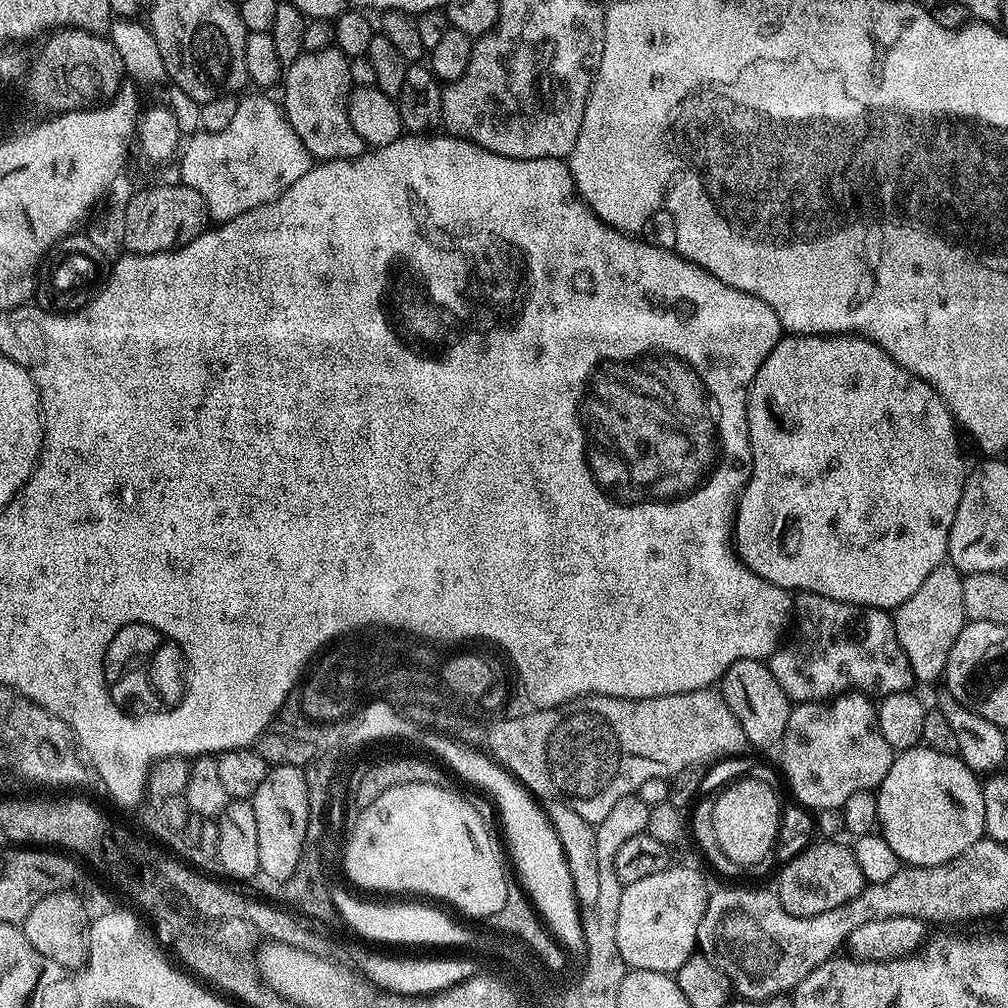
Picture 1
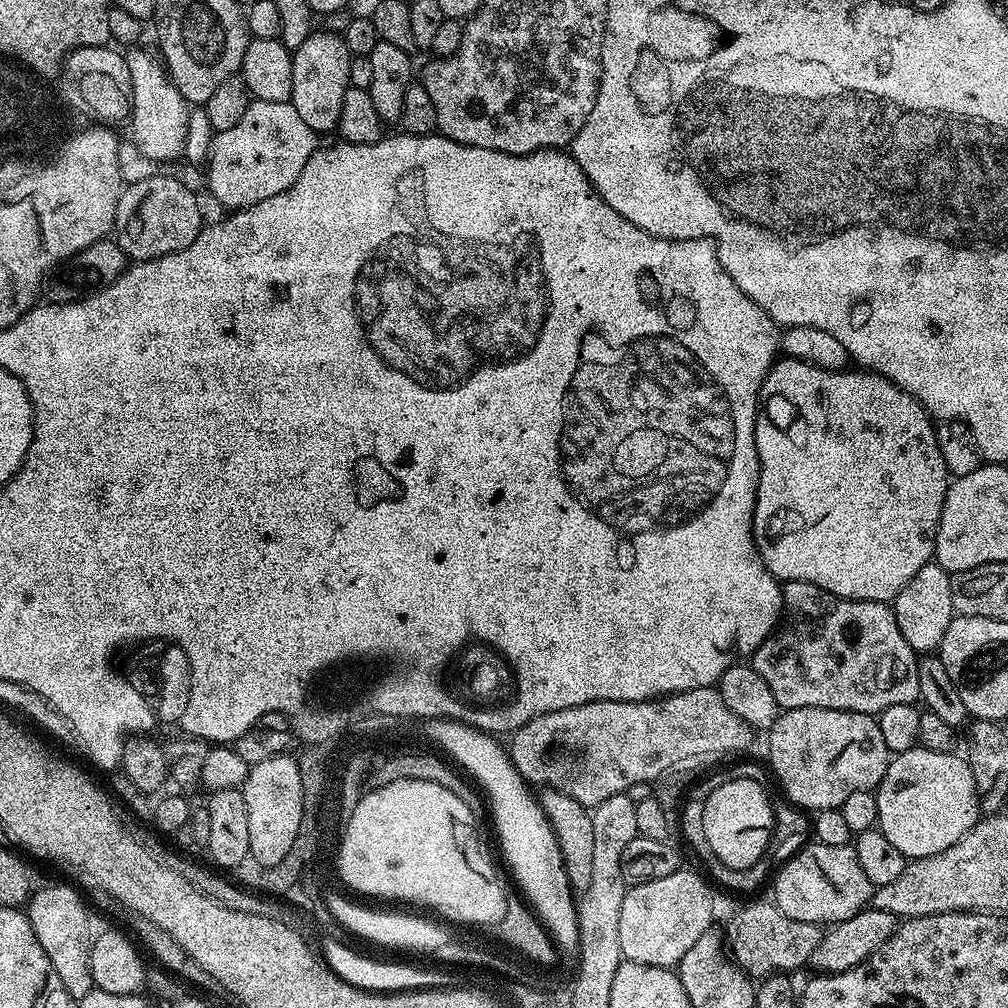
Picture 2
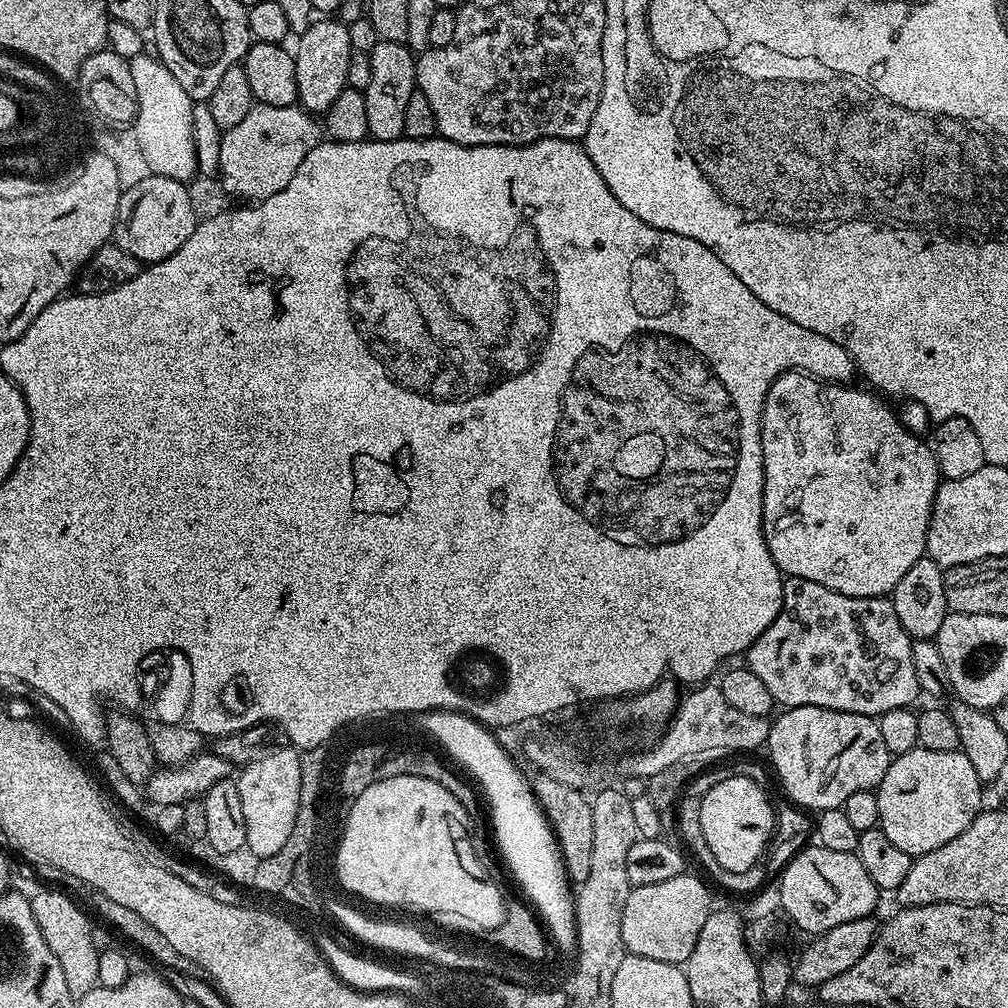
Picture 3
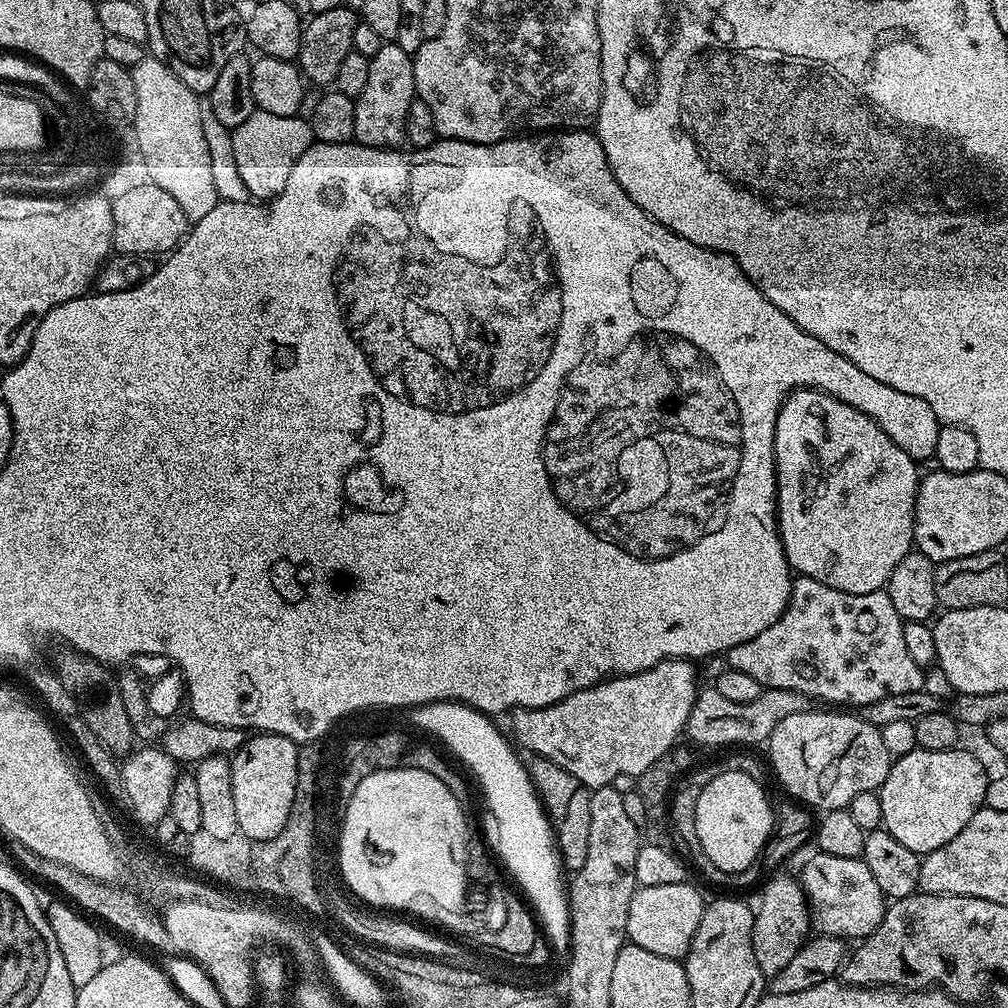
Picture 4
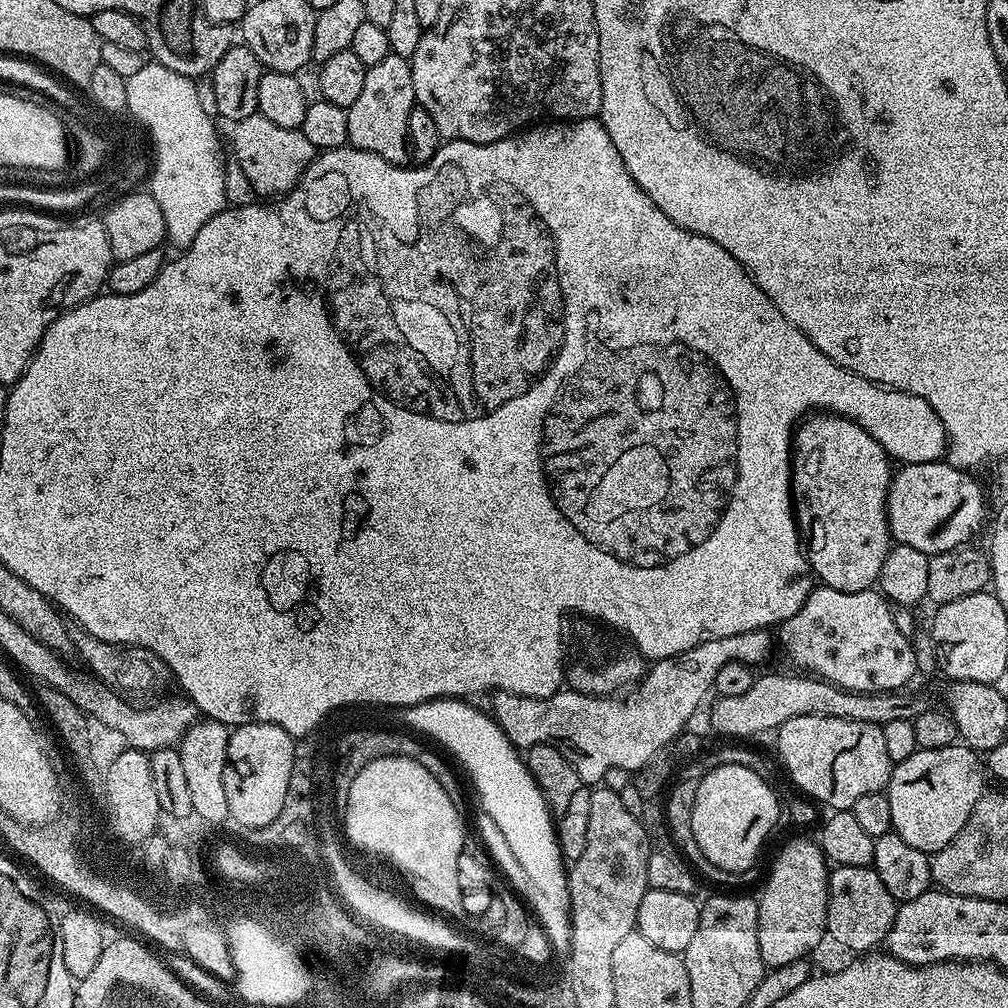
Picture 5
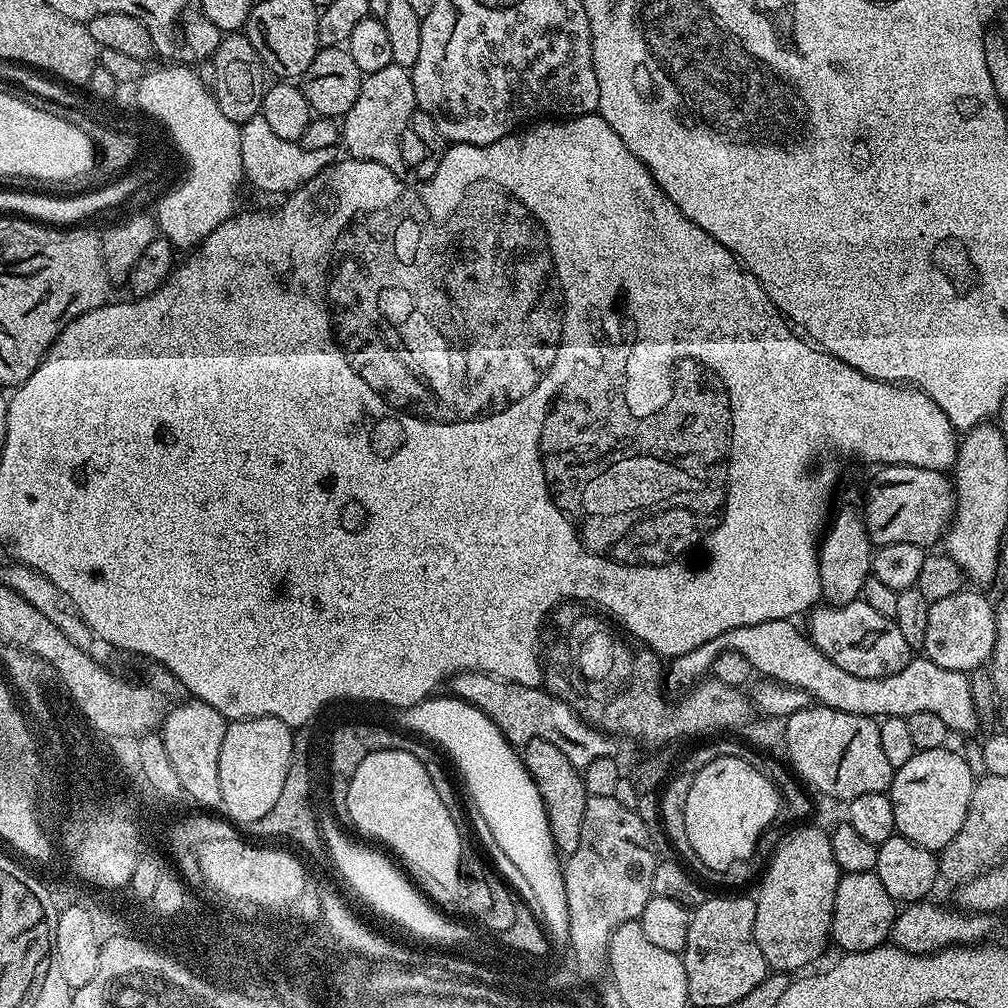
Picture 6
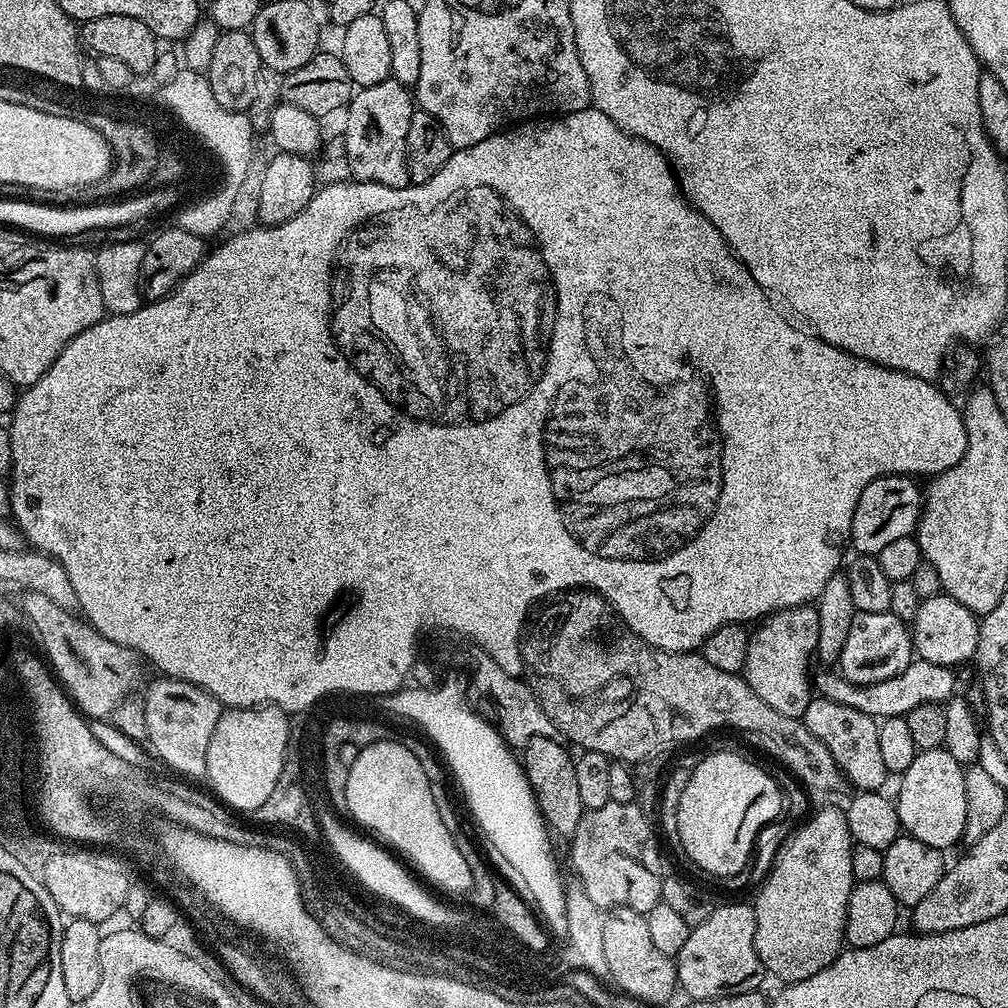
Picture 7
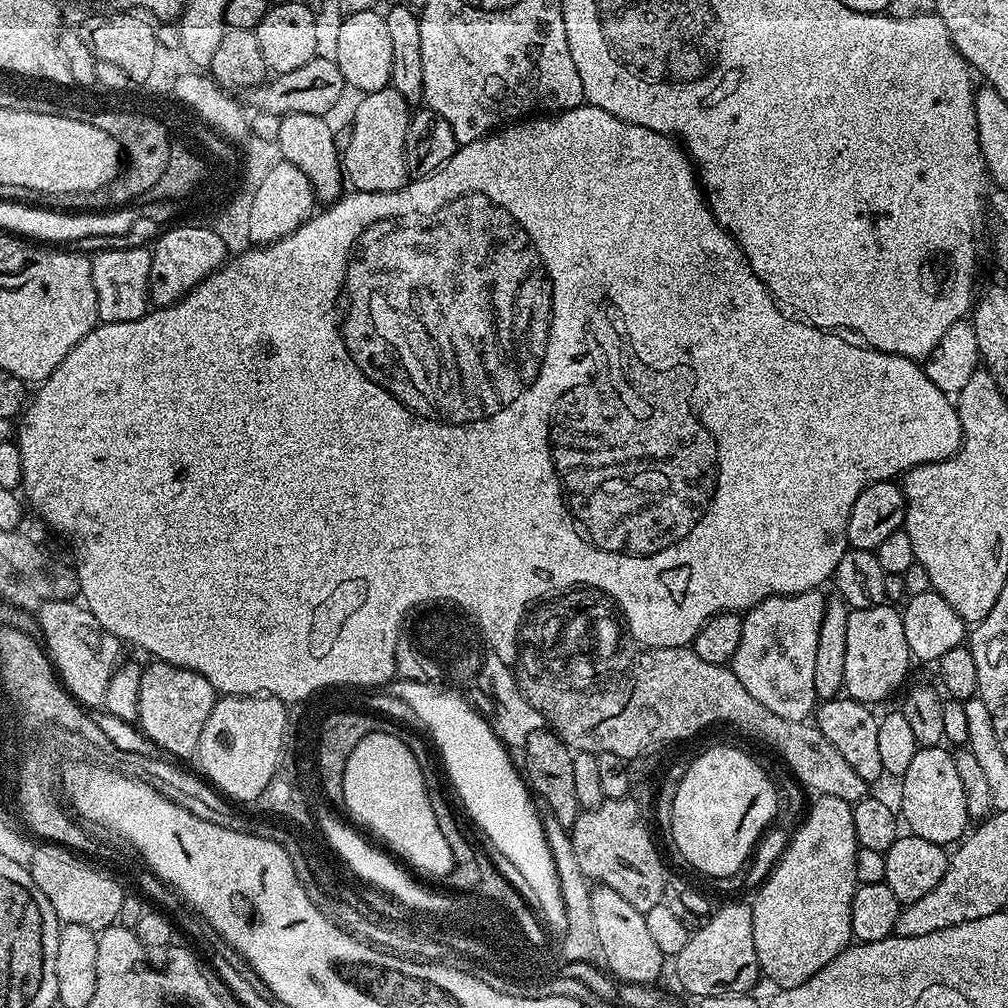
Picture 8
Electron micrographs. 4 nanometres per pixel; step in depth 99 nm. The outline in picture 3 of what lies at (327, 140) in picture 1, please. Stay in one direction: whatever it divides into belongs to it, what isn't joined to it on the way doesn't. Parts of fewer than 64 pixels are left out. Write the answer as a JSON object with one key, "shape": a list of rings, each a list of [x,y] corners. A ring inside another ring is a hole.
{"shape":[[[335,18],[313,19],[310,30],[299,33],[294,47],[296,77],[298,78],[298,104],[305,112],[323,114],[334,106],[338,94],[348,87],[350,58],[354,51],[348,25]]]}

